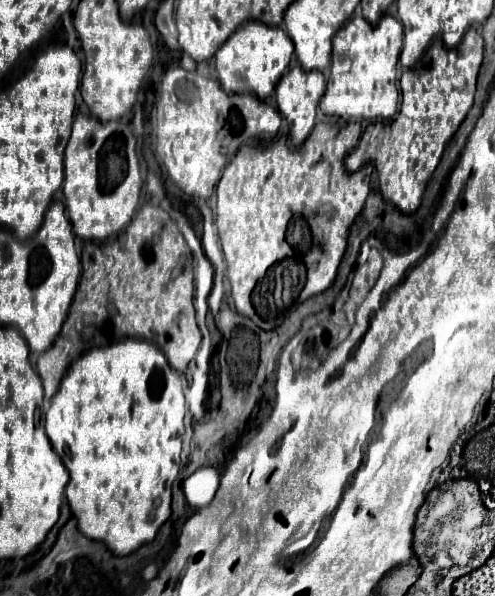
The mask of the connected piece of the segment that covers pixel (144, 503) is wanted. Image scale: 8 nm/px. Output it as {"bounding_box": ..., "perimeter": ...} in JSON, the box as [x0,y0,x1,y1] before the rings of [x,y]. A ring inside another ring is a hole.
{"bounding_box":[46,338,190,556],"perimeter":[[[122,338],[120,342],[106,348],[94,348],[78,358],[66,372],[58,394],[52,398],[46,412],[46,436],[70,474],[66,498],[78,522],[78,530],[90,540],[104,542],[116,556],[128,556],[152,542],[160,526],[172,514],[170,486],[180,468],[184,416],[190,414],[190,396],[186,394],[190,370],[187,368],[186,371],[179,373],[180,382],[178,372],[170,370],[166,356],[154,344]]]}

